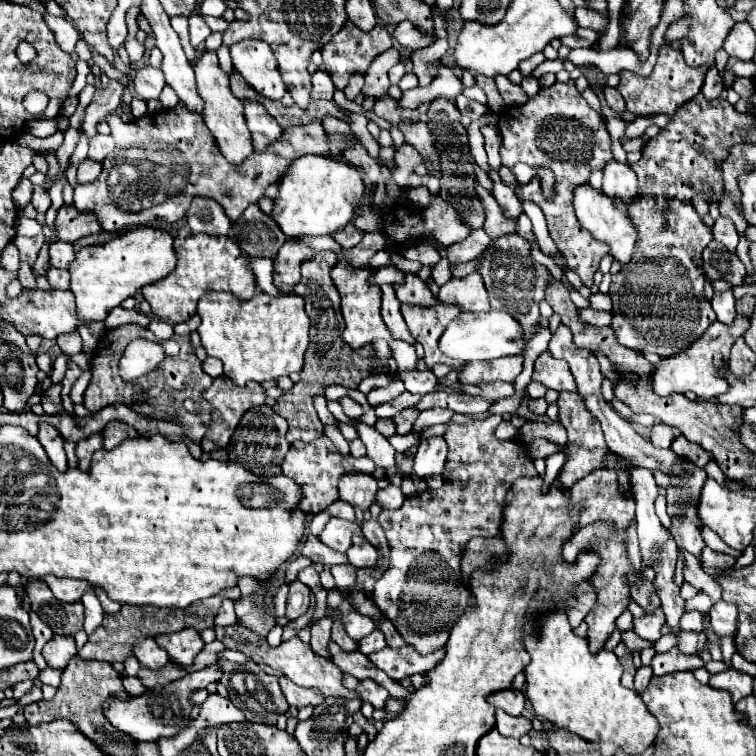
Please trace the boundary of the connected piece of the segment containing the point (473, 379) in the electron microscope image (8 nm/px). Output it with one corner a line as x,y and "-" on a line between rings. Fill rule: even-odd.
504,357
498,361
472,361
464,365
458,379
462,385
480,385
480,383
494,383
494,381
508,381
514,383
514,379
522,373
522,361
524,357

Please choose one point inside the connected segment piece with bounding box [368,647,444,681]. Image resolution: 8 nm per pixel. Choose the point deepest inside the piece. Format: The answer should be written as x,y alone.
398,663

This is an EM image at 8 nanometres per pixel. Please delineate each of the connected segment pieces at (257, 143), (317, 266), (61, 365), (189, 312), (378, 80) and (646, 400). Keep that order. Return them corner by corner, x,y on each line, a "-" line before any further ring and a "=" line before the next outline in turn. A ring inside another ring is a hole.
242,101
242,103
244,103
248,129
252,133
254,149
260,153
260,151
268,149
274,141
278,141
284,131
274,121
274,117
270,117
270,113
266,113
266,109
260,103
256,103
256,101
=
320,251
320,255
314,255
314,259
306,259
302,263
302,279
296,283
294,293
302,295
306,301
306,313
312,321
310,325
310,345
304,357
304,369
302,379
296,383
290,391
284,393
282,399
278,399
276,411
288,421
288,435
286,439
292,441
314,441
322,433
312,431
308,425
308,409
312,409
312,397
322,391
326,385
344,385
344,387
358,387
364,377
370,375
370,367
374,365
372,351
354,351
348,343
342,339
344,331
344,319
340,313
340,297
338,291
330,279
330,269
338,263
338,255
332,251
-
300,419
300,429
298,429
=
58,355
54,365
52,365
52,383
60,383
64,379
64,373
68,369
68,363
70,363
70,357
68,355
=
182,227
174,239
174,251
178,257
174,273
162,281
156,281
154,285
142,287
142,297
150,303
154,317
172,325
182,323
196,313
198,299
208,291
228,291
238,299
252,299
256,295
254,275
234,239
206,233
194,235
188,227
=
390,47
386,53
380,53
374,61
372,61
372,65
370,65
370,69
366,71
366,83
364,83
364,89
362,89
362,93
364,95
368,95
368,97
382,97
382,95
386,95
388,93
388,87
390,87
390,81
388,81
388,69
392,67
392,65
396,65
398,63
398,59
400,59
400,53
394,49
394,47
=
616,377
616,381
612,383
612,389
614,389
616,399
626,403
634,413
650,413
658,421
678,427
690,443
696,443
696,445
704,447
708,453
712,453
714,461
720,465
722,471
724,471
724,453
734,453
736,469
732,471
732,475
736,475
736,477
740,477
740,463
744,465
744,463
754,461
754,455
750,451
746,451
746,447
740,443
742,409
738,409
738,405
718,405
718,403
710,403
710,401
698,403
698,401
686,399
680,393
678,395
674,393
670,397
658,397
654,393
654,389
650,389
650,381
642,381
642,385
638,385
638,389
634,389
634,385
630,385
630,381
622,381
622,377

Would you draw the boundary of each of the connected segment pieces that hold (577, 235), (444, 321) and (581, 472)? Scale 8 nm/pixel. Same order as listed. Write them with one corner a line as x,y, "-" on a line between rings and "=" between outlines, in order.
558,179
556,183
556,193
552,197
552,201
546,201
542,195
538,195
538,189
532,189
528,193
528,199
534,201
542,211
544,211
544,217
546,217
546,223
548,223
548,231
558,247
558,251
564,255
568,267
582,279
582,283
586,287
592,287
592,275
594,271
598,269
600,265
600,259
610,251
602,241
594,241
594,237
590,237
590,233
586,233
580,225
578,225
578,219
576,219
576,213
574,213
574,207
572,207
572,199
574,199
574,189
576,185
572,185
568,179
=
402,305
402,317
412,333
412,337
424,347
424,361
432,369
436,363
452,365
452,369
460,369
462,361
452,361
442,357
438,349
438,339
444,333
446,325
460,315
460,309
454,305
432,305
430,309
418,309
410,305
=
560,393
560,399
558,399
558,405
560,405
560,421
562,425
566,427
568,431
568,461
564,463
564,469
562,469
562,475
560,475
560,481
562,485
568,489
572,487
574,481
578,481
580,477
586,477
590,471
594,469
600,469
604,463
604,457
608,453
608,447
606,447
606,441
604,441
604,433
600,431
600,425
598,421
594,421
582,401
582,397
578,393
574,393
574,397
570,397
570,393

